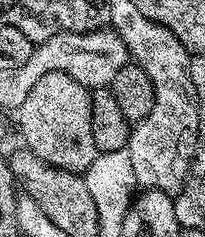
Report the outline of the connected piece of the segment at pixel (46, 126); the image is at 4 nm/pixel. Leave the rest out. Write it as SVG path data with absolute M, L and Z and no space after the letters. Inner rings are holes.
M57 70L46 72L22 100L18 108L23 145L46 164L80 174L90 168L98 153L94 144L94 128L90 128L92 95L89 87L78 84L70 75Z

